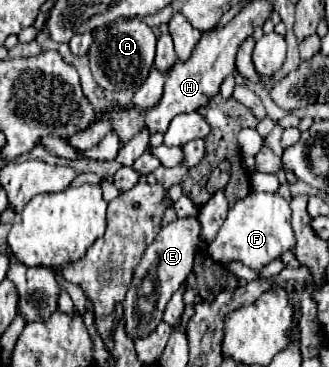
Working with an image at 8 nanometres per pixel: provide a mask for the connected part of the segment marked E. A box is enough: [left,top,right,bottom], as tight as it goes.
[123,218,201,340]

